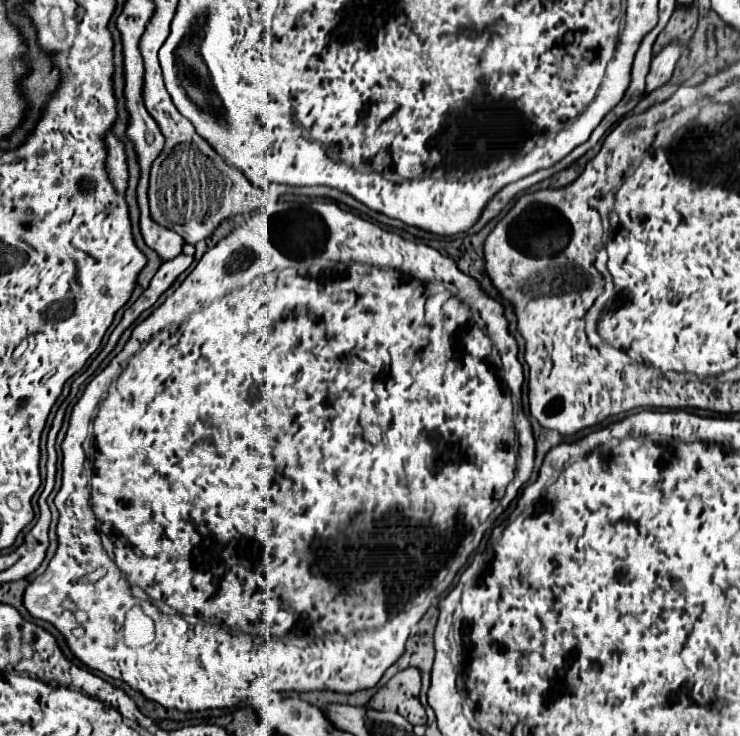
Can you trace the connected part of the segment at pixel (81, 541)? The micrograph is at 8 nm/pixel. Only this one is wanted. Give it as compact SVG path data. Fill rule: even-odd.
M282 202L282 208L272 218L258 210L258 214L254 214L246 224L234 228L226 238L206 250L198 266L186 276L180 288L134 328L132 338L123 350L92 379L73 407L69 428L61 444L64 472L62 488L56 496L59 512L56 528L58 550L46 572L26 588L26 610L32 618L50 622L66 638L70 652L82 664L110 678L124 680L152 702L158 702L164 708L176 708L180 712L232 708L238 702L250 698L256 690L332 690L350 694L374 688L382 674L402 656L412 626L416 626L418 620L426 614L430 602L452 584L456 572L466 564L472 550L478 548L482 538L474 536L474 532L494 512L504 496L508 482L512 478L530 478L532 474L532 426L528 422L528 428L522 430L522 424L516 422L518 418L514 418L512 392L506 388L506 384L502 388L500 366L494 352L496 348L500 354L504 354L504 382L524 380L522 364L518 358L514 360L514 354L518 354L516 340L506 330L508 322L504 318L504 306L486 296L474 278L458 270L452 258L446 258L426 244L408 242L402 236L386 232L380 226L338 208L332 202ZM472 298L488 298L488 304L472 304ZM89 438L92 441L92 452L84 454L82 444ZM86 456L88 461L85 466L91 470L90 478L84 468ZM95 514L99 532L102 525L114 544L118 566L102 548ZM118 568L126 574L126 578L118 576ZM128 580L140 586L152 600L168 604L178 614L160 614L152 602L148 604L134 598ZM132 606L142 606L142 610L146 610L156 626L156 638L152 644L142 648L120 646L124 612L128 612ZM80 612L88 616L84 624L76 620Z

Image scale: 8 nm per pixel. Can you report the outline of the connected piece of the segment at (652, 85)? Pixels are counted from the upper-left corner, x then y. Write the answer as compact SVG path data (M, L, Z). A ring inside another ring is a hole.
M668 44L658 56L654 56L650 72L646 76L646 94L664 86L672 78L672 70L674 70L674 64L676 64L680 52L682 52L680 46Z

